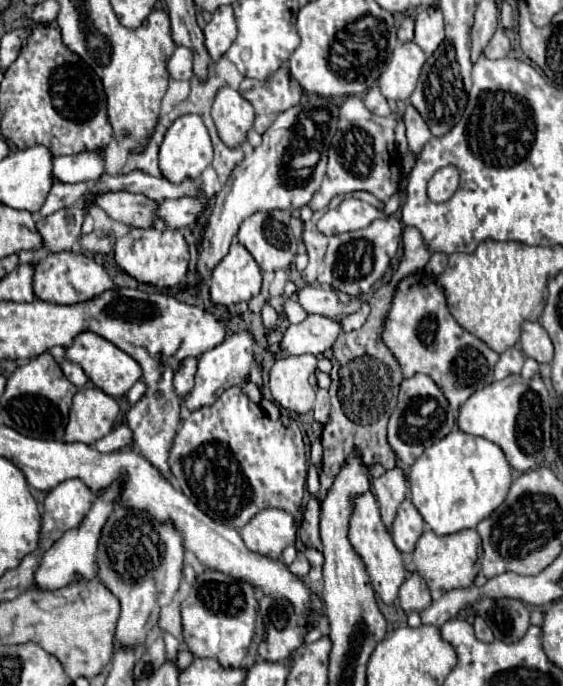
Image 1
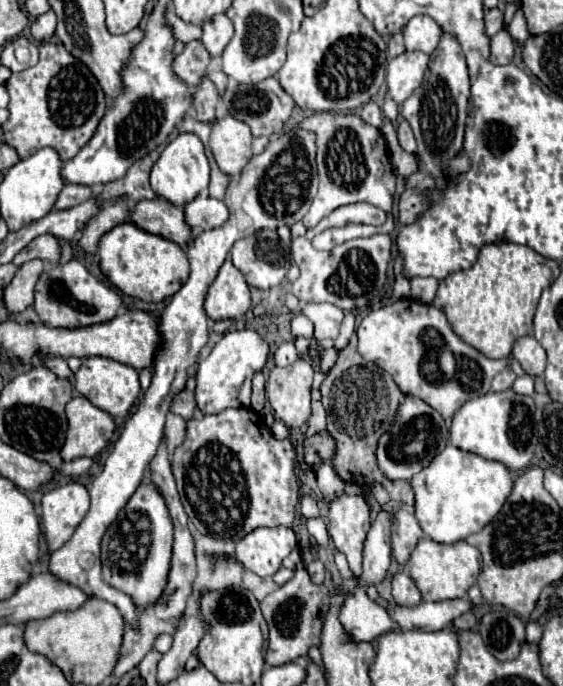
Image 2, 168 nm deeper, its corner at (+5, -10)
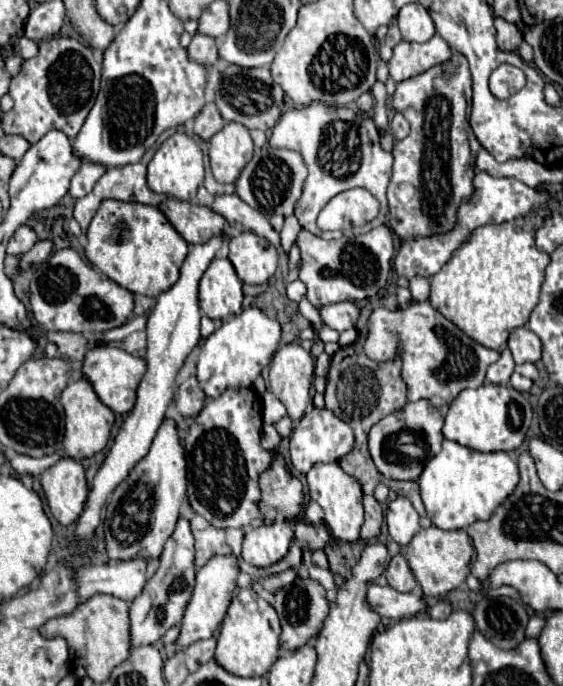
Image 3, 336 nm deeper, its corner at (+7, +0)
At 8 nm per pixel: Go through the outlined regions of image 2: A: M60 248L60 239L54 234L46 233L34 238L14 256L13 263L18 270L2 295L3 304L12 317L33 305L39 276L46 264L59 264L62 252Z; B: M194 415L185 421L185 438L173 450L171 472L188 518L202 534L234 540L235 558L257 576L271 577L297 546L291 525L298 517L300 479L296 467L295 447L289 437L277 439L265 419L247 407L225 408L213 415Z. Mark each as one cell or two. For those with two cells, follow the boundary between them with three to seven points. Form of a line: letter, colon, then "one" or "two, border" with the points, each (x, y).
A: two, border (45, 264), (39, 258), (34, 258), (25, 261), (18, 267)
B: two, border (290, 527), (285, 525), (258, 526), (246, 533), (236, 543)

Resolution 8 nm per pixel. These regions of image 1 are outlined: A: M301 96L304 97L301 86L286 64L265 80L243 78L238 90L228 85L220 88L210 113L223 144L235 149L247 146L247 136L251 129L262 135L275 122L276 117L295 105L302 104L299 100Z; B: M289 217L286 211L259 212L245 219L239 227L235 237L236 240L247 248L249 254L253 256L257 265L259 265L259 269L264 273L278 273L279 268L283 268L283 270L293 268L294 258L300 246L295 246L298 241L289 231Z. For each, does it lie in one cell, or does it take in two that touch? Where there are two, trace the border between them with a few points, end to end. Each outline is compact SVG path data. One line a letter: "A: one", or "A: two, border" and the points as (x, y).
A: two, border (237, 91), (250, 103), (254, 110), (254, 128)
B: one

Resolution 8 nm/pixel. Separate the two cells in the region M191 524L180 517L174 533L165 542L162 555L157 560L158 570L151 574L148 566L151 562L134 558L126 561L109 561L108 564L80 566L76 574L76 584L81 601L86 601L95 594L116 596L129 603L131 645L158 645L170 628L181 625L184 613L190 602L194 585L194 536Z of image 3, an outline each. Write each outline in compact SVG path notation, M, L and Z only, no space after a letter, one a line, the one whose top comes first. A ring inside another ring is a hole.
M180 517L176 523L174 533L165 542L162 555L157 560L158 570L150 574L146 587L138 598L129 605L131 645L158 645L162 637L170 628L181 625L184 613L190 602L194 585L194 536L192 536L191 524Z
M134 558L126 561L111 560L108 564L96 564L96 566L80 566L76 574L76 584L81 601L86 601L95 594L108 594L131 604L135 598L140 596L142 589L149 581L151 570L148 572L148 566L150 565L151 562L147 560Z

